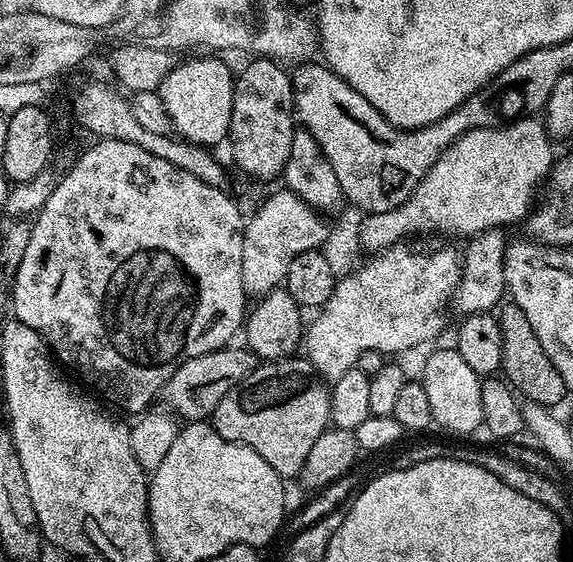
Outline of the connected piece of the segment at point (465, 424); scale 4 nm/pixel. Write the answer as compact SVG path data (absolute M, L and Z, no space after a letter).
M454 346L439 348L423 364L423 376L421 382L425 386L425 394L429 397L429 406L433 409L433 418L438 427L452 432L455 436L467 436L470 432L480 431L483 428L483 410L481 408L481 386L483 380L461 358L459 351Z

